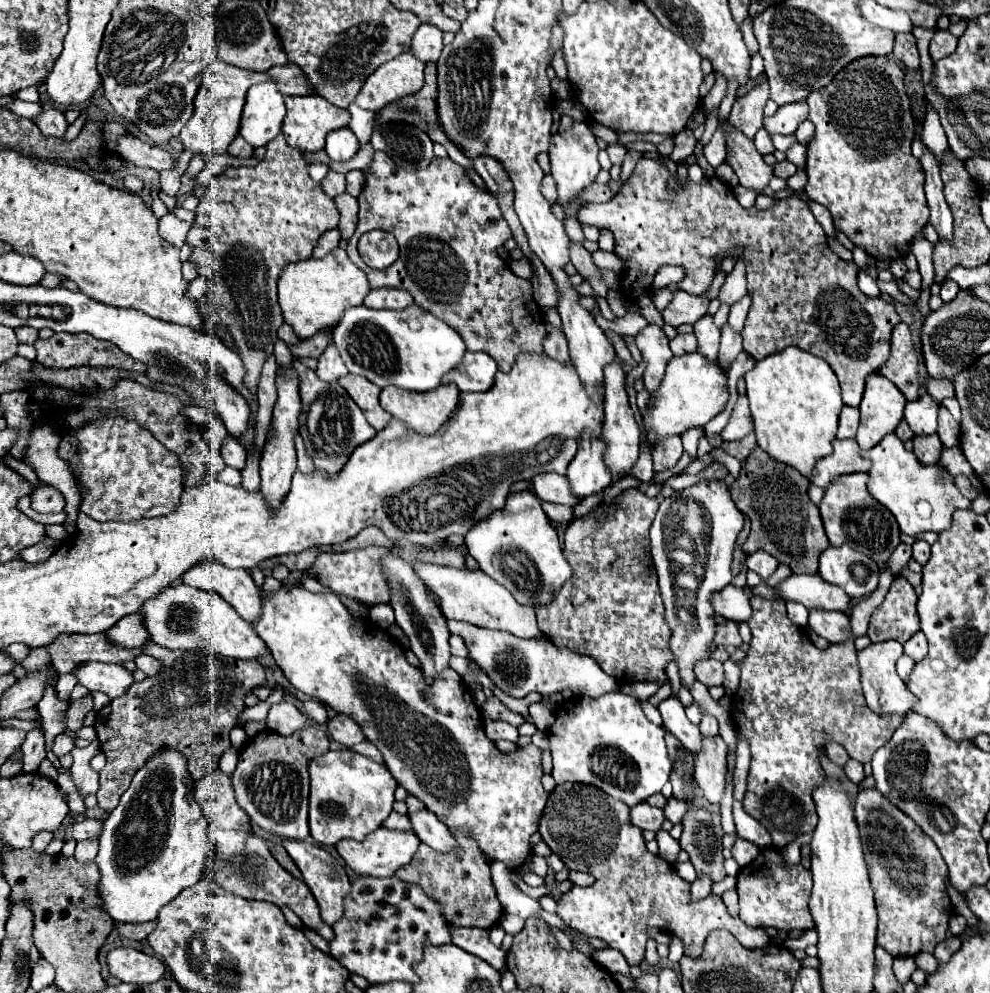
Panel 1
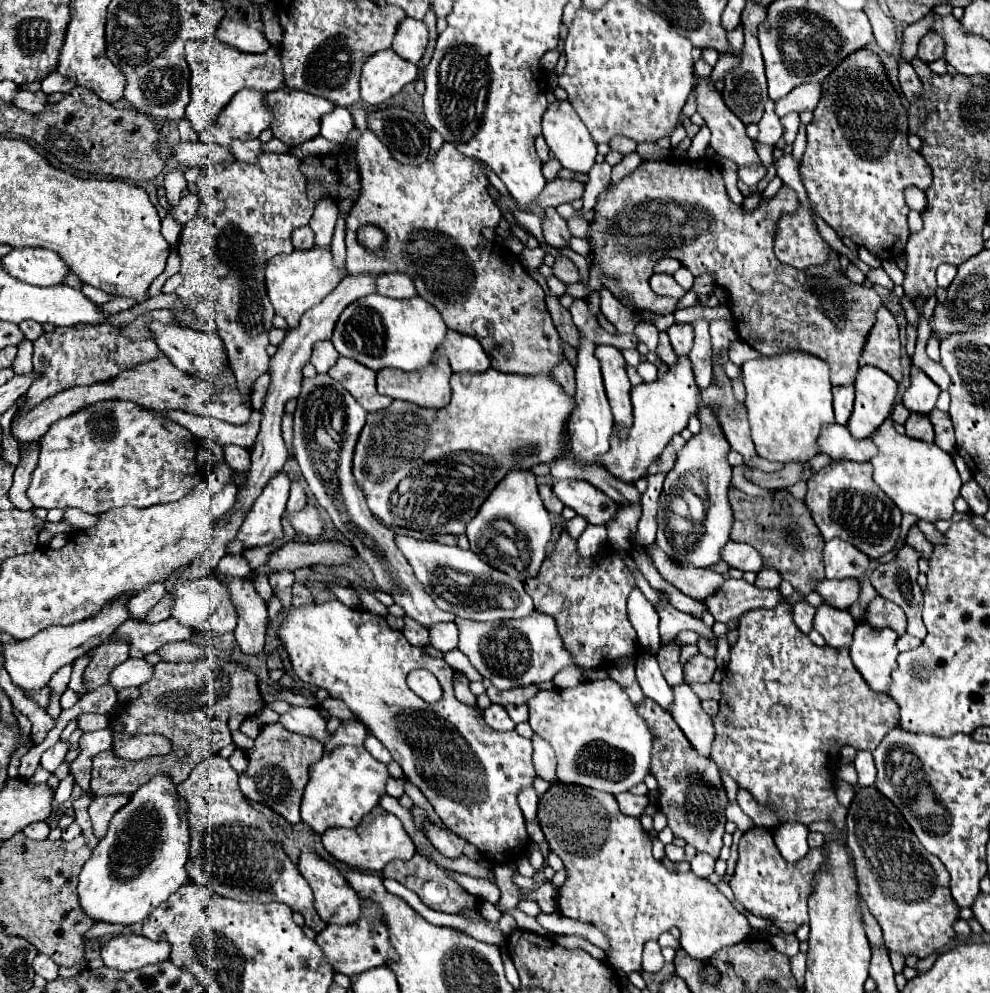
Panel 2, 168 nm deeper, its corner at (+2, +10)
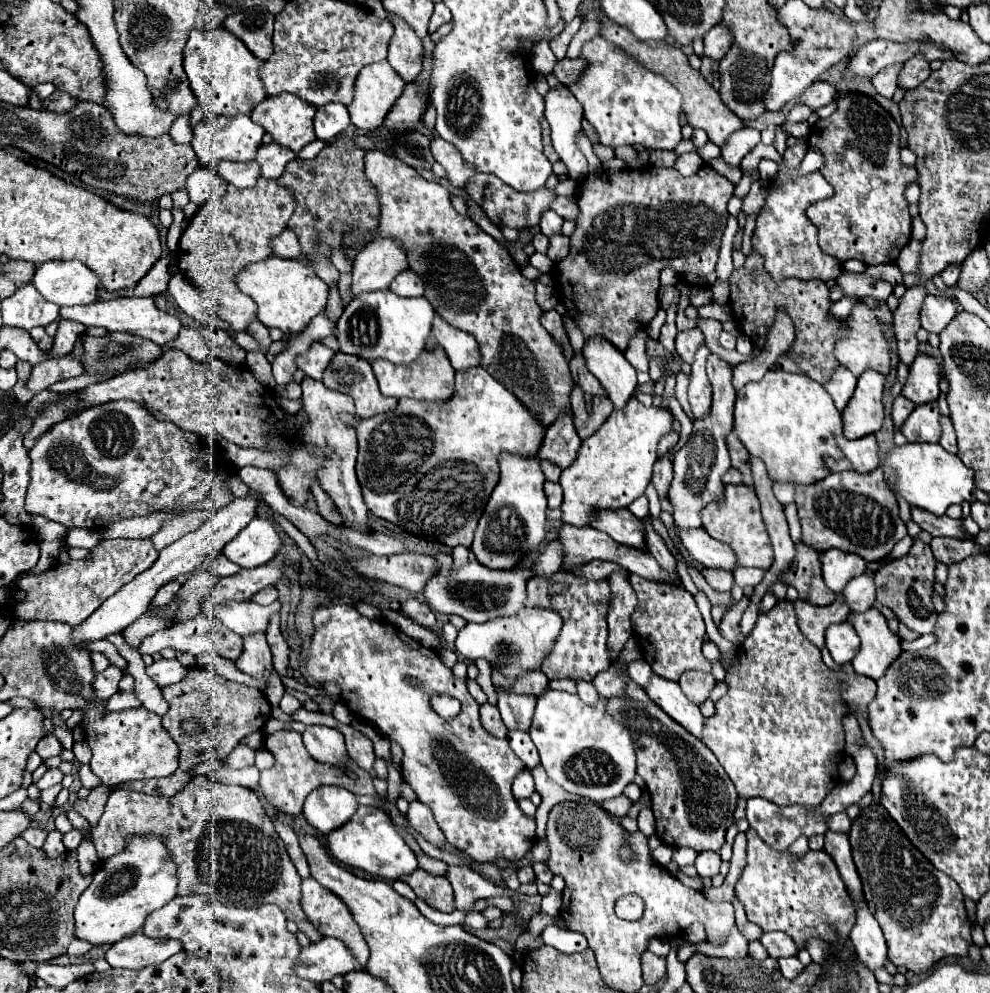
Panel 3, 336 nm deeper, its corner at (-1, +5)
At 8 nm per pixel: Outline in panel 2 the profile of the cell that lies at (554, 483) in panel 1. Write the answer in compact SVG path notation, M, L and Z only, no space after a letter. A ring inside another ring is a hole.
M555 479L551 485L553 493L571 509L577 511L577 515L583 515L589 523L607 523L609 519L615 517L617 505L615 501L611 501L605 493L601 493L599 489L595 489L589 481L581 481L581 479Z

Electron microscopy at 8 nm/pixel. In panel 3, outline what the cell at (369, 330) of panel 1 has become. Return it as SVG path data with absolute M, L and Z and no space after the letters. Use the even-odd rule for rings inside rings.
M390 288L372 290L370 294L358 294L342 312L338 320L338 342L340 352L354 354L364 360L384 358L394 364L410 364L424 350L426 338L432 328L434 308L430 302L420 298L396 296Z

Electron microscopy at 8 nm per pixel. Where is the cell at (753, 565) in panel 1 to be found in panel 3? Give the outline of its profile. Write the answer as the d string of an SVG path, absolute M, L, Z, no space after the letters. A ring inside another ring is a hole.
M674 524L674 530L682 546L688 550L688 554L700 564L710 568L724 568L724 570L734 570L738 566L738 560L730 550L730 546L724 546L722 542L714 540L704 528L684 530Z

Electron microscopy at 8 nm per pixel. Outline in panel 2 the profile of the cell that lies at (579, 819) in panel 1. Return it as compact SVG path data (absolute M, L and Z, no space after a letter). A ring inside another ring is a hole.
M553 783L539 799L539 825L551 851L563 859L565 869L569 871L569 877L557 895L559 911L565 917L599 927L611 941L609 963L625 973L639 971L645 941L657 939L671 927L681 931L681 949L693 959L707 959L721 947L745 941L753 931L747 917L735 911L731 901L711 881L695 877L691 871L669 871L661 861L657 861L651 853L651 837L643 831L641 821L619 813L619 805L615 805L615 797L609 793L581 785Z

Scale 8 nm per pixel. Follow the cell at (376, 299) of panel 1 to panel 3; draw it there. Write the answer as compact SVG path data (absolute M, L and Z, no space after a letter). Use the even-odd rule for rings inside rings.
M412 270L400 272L400 274L394 278L394 282L390 284L390 290L396 292L398 296L422 296L422 294L424 294L422 280L420 280L418 274L414 274Z

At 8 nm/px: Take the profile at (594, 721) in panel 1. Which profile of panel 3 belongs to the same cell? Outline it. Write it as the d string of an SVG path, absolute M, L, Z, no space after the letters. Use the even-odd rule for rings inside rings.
M546 690L536 704L534 722L530 728L530 738L540 752L540 762L550 780L560 784L566 792L574 792L596 802L604 802L622 794L624 786L630 784L636 776L636 754L630 732L606 716L606 698L600 698L598 706L586 706L578 694L568 694L560 690Z

